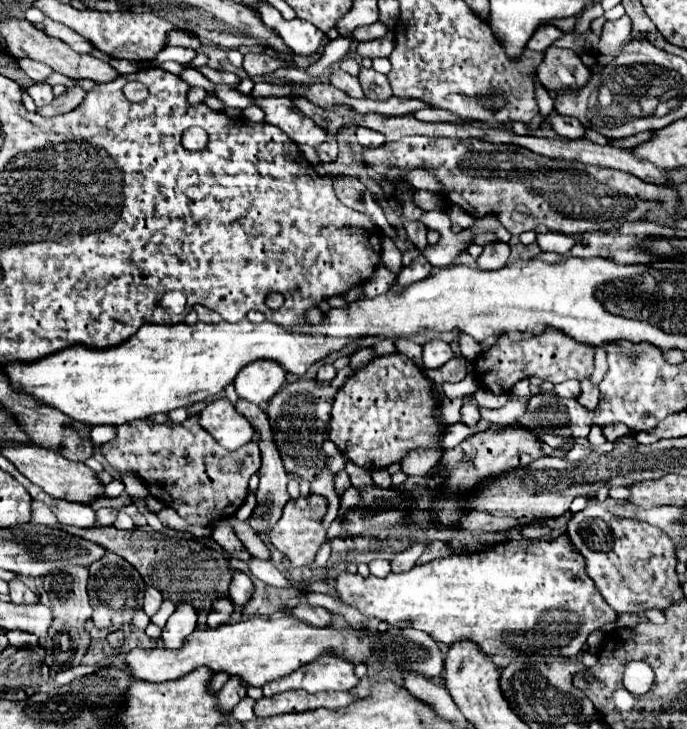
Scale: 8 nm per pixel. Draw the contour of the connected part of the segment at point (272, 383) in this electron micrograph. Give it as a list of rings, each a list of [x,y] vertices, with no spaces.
[[[255,360],[255,364],[247,364],[247,368],[237,374],[235,390],[241,398],[261,404],[283,388],[285,378],[287,372],[283,372],[275,360]]]

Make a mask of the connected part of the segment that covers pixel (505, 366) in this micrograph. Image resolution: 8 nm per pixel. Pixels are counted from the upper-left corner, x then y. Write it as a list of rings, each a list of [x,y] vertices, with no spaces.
[[[547,328],[543,336],[531,336],[531,340],[521,342],[513,342],[509,336],[499,336],[499,340],[475,360],[475,376],[479,378],[477,384],[495,396],[507,394],[519,380],[531,376],[559,384],[571,378],[583,380],[591,374],[593,350],[589,350],[585,344],[579,344],[577,340],[571,340],[571,336],[563,336],[563,332],[555,332],[553,328]]]

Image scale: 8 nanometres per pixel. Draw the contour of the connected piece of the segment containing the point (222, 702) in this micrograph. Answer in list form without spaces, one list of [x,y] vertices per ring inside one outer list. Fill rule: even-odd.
[[[233,676],[219,690],[217,696],[219,696],[219,708],[221,710],[233,710],[233,706],[247,696],[247,686],[243,684],[243,680],[239,680],[239,676]]]

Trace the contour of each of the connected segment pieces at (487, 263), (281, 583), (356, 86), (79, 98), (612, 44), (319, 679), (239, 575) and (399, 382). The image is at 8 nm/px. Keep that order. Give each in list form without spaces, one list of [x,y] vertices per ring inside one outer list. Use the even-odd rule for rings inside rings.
[[[491,242],[491,244],[485,244],[485,250],[483,254],[477,258],[477,266],[481,270],[499,270],[503,266],[507,266],[507,260],[509,260],[509,244],[505,242]]]
[[[253,558],[251,564],[249,564],[249,570],[251,570],[251,574],[253,574],[257,580],[261,580],[261,582],[265,582],[265,584],[269,584],[269,586],[275,586],[275,588],[291,588],[291,586],[293,586],[291,580],[287,580],[287,578],[273,566],[273,562],[261,562],[261,560]]]
[[[339,68],[329,76],[329,82],[331,82],[335,88],[343,90],[345,94],[349,94],[351,98],[363,98],[363,96],[365,96],[363,90],[361,90],[359,78],[357,78],[357,76],[351,76],[351,74],[347,74],[347,72],[339,70]]]
[[[75,86],[71,90],[67,90],[65,94],[61,94],[59,98],[55,98],[49,106],[45,106],[43,110],[39,110],[41,116],[55,116],[55,114],[67,114],[73,108],[77,108],[81,102],[85,100],[85,92],[83,88]]]
[[[629,16],[607,22],[603,28],[601,40],[599,40],[599,52],[601,54],[619,54],[619,50],[623,50],[623,46],[627,44],[629,38],[633,38]]]
[[[331,654],[321,656],[313,664],[307,664],[283,680],[275,680],[263,686],[263,696],[275,696],[287,690],[305,690],[309,694],[353,690],[357,678],[353,674],[353,664],[335,658]]]
[[[237,572],[233,574],[233,580],[231,580],[231,586],[229,586],[229,600],[237,606],[237,608],[243,608],[249,598],[253,594],[253,584],[251,584],[251,578],[243,572]]]
[[[405,354],[375,356],[339,388],[331,410],[331,434],[347,462],[367,472],[401,464],[411,450],[441,448],[447,432],[441,406],[435,402],[433,382],[425,370]]]

